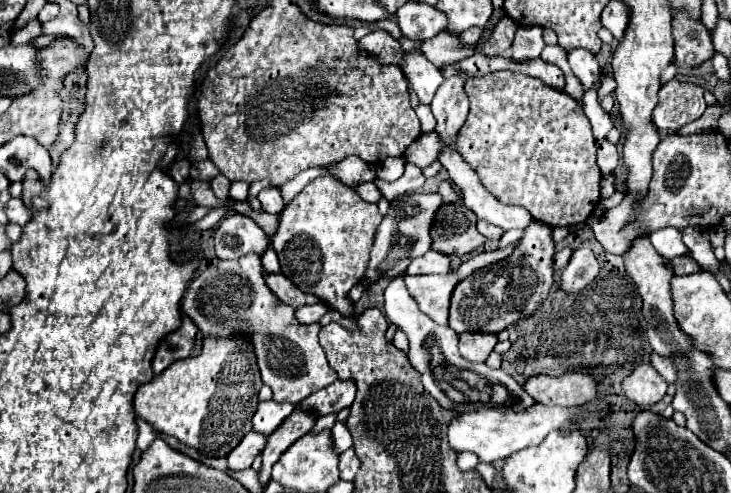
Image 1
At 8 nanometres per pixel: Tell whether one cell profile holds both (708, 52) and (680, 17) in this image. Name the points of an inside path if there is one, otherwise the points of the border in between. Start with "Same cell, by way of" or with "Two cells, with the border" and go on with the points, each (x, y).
Same cell, by way of (707, 48)

